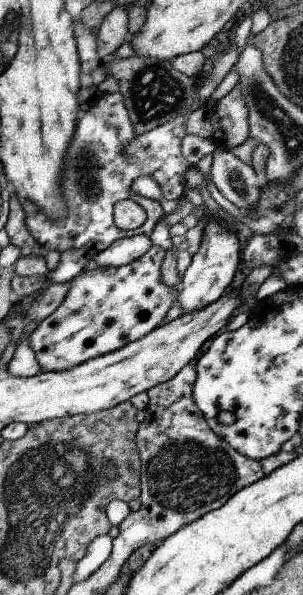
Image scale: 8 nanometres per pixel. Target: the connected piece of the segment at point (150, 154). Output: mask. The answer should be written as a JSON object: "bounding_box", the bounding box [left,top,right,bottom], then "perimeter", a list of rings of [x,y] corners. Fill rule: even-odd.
{"bounding_box":[21,92,189,256],"perimeter":[[[118,92],[103,94],[86,113],[79,115],[75,133],[71,135],[65,159],[61,163],[59,187],[65,197],[67,215],[59,221],[51,221],[31,201],[21,201],[29,236],[46,251],[61,254],[69,249],[81,249],[91,256],[105,251],[117,239],[148,235],[164,215],[160,201],[137,198],[132,195],[129,187],[133,179],[149,175],[159,185],[165,200],[177,200],[185,194],[183,176],[189,165],[181,154],[180,144],[186,135],[184,125],[187,117],[179,115],[151,131],[135,135],[122,96]],[[121,147],[126,149],[125,155],[121,153]],[[130,198],[145,211],[146,219],[133,231],[119,230],[113,224],[113,205]]]}

